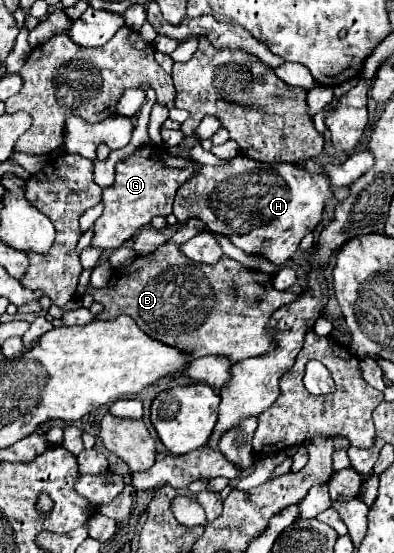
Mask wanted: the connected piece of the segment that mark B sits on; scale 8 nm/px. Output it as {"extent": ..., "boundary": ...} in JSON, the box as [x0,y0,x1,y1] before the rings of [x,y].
{"extent":[87,230,297,362],"boundary":[[[177,230],[169,242],[153,254],[137,256],[131,266],[113,270],[111,280],[103,288],[89,284],[87,294],[105,308],[101,320],[127,314],[153,340],[187,352],[191,360],[199,356],[225,356],[237,362],[275,350],[271,340],[273,332],[265,326],[277,308],[297,296],[275,290],[269,274],[251,272],[231,258],[221,258],[217,264],[187,260],[179,250],[185,240],[185,232],[181,234],[181,230]]]}

